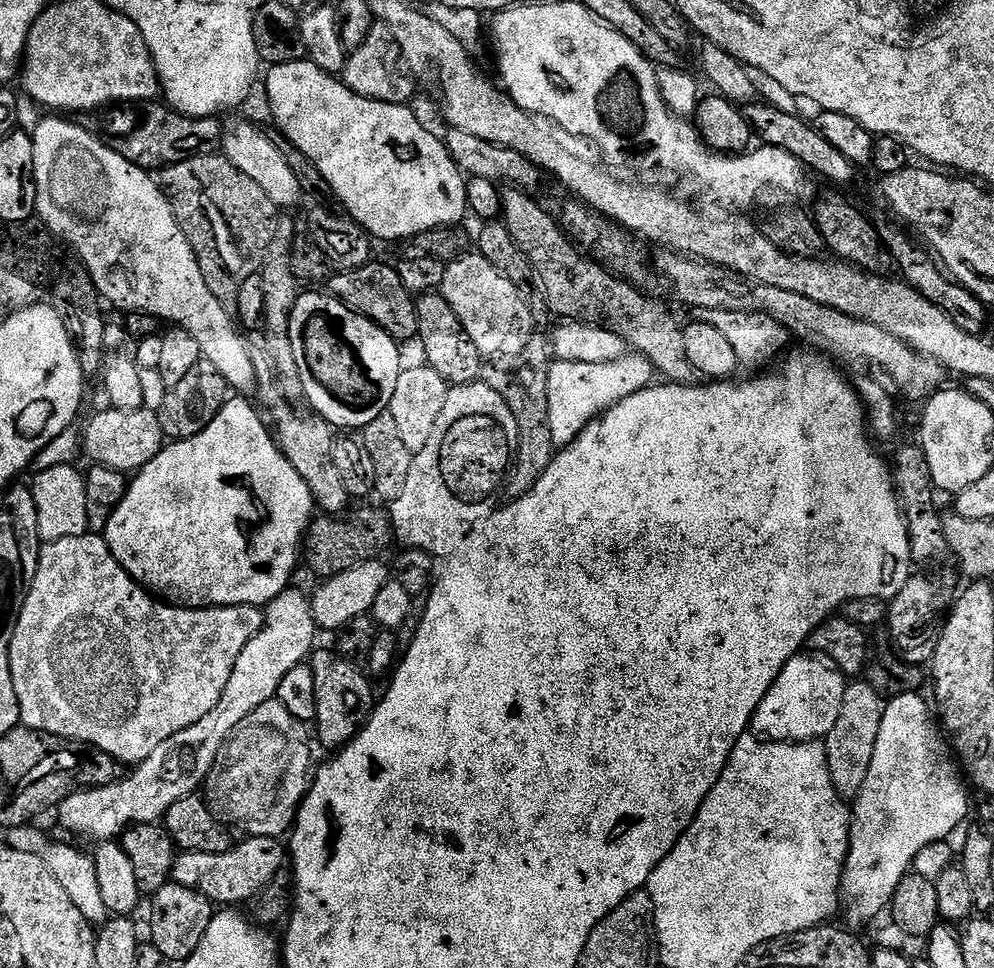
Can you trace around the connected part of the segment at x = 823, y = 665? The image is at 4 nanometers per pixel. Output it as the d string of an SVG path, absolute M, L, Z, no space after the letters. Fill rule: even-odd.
M816 654L795 656L778 674L766 698L752 715L751 731L761 740L777 744L805 744L808 740L823 741L834 730L838 714L842 714L842 698L846 677L829 661Z

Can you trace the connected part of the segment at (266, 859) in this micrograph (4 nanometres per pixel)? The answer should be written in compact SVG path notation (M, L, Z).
M249 836L243 841L245 844L241 848L236 846L229 847L227 852L211 852L202 854L201 852L181 851L176 857L172 867L172 880L175 883L194 889L195 892L201 892L207 900L212 901L216 906L240 906L236 904L247 905L254 897L265 888L267 884L272 883L281 875L280 872L286 868L286 848L280 845L281 841L275 836L262 838L261 836Z

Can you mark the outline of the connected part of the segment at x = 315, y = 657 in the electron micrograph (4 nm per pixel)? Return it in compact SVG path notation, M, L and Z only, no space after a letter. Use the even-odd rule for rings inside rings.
M336 650L332 652L313 651L310 663L316 691L314 732L315 735L316 732L320 735L320 740L326 747L335 749L354 739L360 733L361 728L368 723L374 707L371 684L373 681L363 671L360 673L356 669L359 667L353 661L345 660Z

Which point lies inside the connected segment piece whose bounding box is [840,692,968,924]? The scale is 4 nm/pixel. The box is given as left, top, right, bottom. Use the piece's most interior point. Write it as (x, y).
(912, 798)

